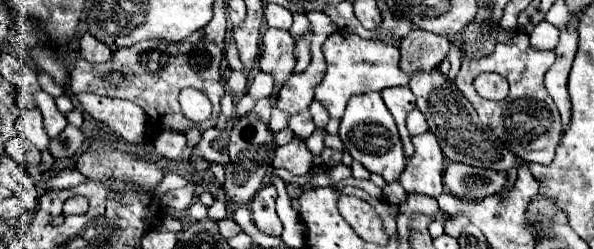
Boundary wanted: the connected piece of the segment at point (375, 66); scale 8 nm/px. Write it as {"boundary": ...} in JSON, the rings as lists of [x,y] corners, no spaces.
{"boundary":[[[351,30],[333,32],[323,44],[323,54],[327,62],[327,74],[315,88],[315,100],[325,104],[331,118],[341,118],[347,100],[355,94],[365,94],[371,90],[381,92],[383,88],[407,86],[409,82],[409,74],[399,68],[399,50],[395,50],[395,46],[375,40],[363,40]]]}

